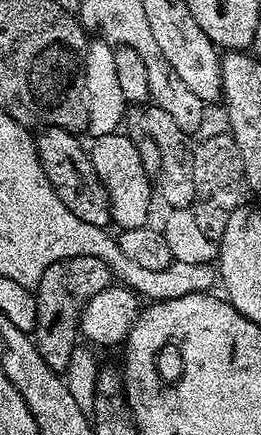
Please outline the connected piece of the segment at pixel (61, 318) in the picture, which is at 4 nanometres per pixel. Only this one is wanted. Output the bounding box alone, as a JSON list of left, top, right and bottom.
[33,257,113,372]

